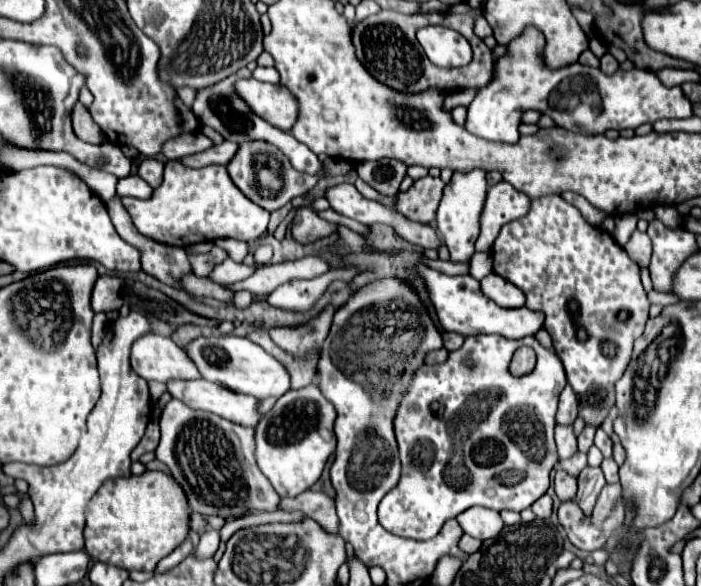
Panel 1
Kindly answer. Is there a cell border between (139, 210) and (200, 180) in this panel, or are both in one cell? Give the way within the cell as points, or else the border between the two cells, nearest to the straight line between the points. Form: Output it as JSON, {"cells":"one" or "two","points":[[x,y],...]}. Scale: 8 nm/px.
{"cells":"one","points":[[173,195]]}

